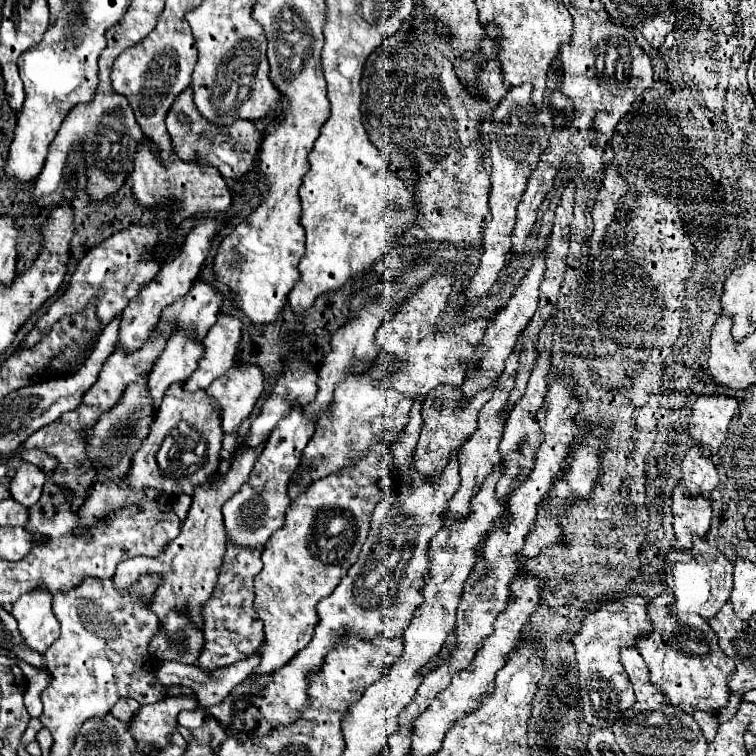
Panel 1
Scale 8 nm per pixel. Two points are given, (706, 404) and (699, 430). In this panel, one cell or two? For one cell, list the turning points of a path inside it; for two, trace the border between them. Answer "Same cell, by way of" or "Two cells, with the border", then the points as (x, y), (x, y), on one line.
Same cell, by way of (705, 417)

